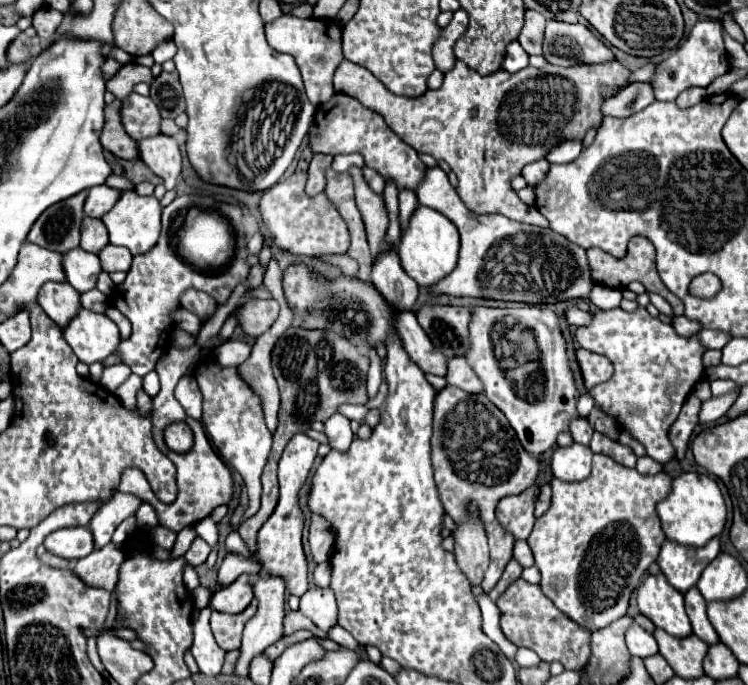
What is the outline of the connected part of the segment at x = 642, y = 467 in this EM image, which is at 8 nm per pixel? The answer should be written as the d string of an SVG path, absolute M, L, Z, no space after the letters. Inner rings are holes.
M643 455L643 457L637 461L637 471L643 473L643 475L655 475L655 473L659 473L661 469L663 469L663 465L657 463L657 461L653 461L653 459L649 459L649 455Z

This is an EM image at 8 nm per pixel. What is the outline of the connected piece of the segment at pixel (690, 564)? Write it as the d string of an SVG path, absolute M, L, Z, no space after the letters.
M719 539L709 541L705 547L685 547L675 541L665 541L659 553L659 567L667 581L685 593L701 577L703 569L719 555Z

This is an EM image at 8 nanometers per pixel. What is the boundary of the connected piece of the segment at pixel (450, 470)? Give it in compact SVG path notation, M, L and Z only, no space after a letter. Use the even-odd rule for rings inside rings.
M447 385L435 395L431 461L441 503L453 521L465 521L471 517L467 509L471 501L475 501L479 507L479 519L485 527L491 549L491 563L481 587L485 593L489 593L513 557L515 545L513 535L497 523L495 505L501 497L521 493L535 481L537 459L533 459L521 447L505 415L501 415L501 411L497 411L497 407L493 407L483 393L467 393L459 387Z

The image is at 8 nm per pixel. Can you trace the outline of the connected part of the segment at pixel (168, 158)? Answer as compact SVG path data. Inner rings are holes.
M155 135L139 141L141 161L165 181L167 191L173 189L181 175L183 155L179 143L169 135Z

